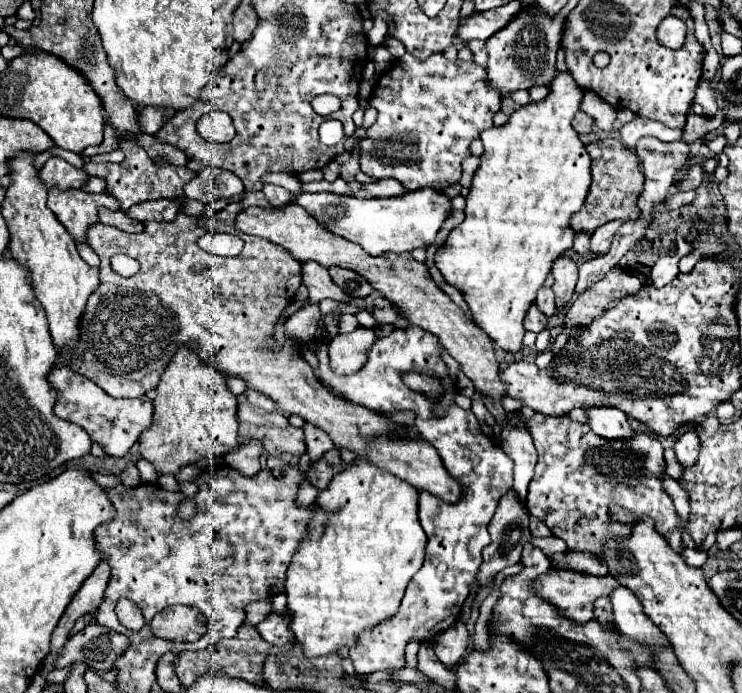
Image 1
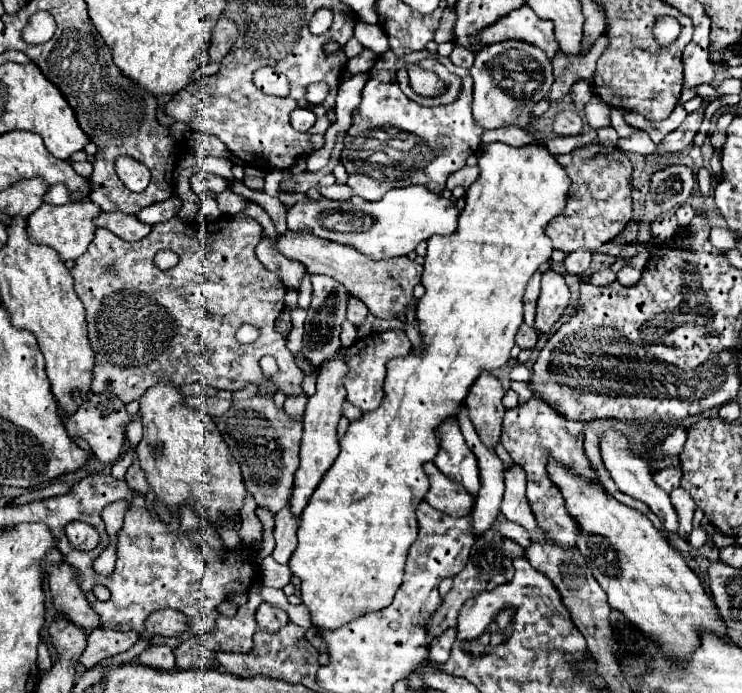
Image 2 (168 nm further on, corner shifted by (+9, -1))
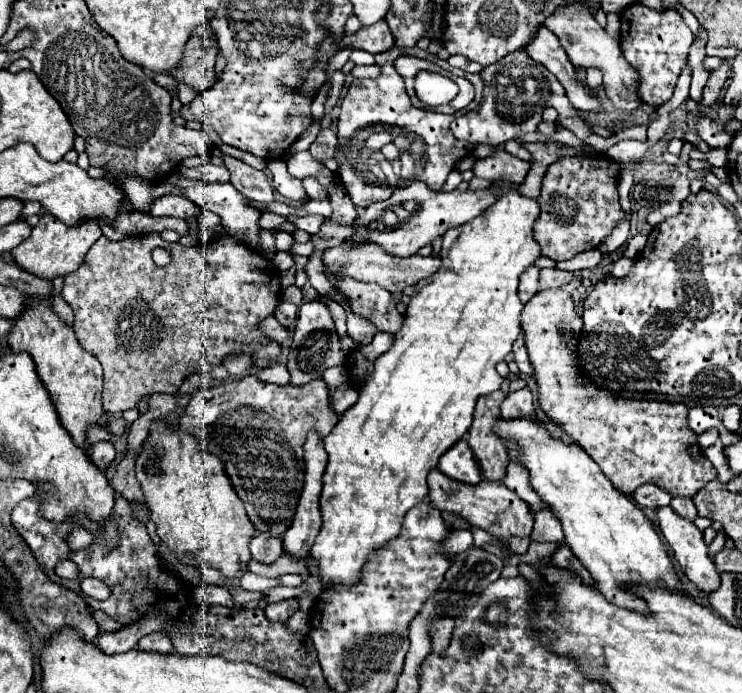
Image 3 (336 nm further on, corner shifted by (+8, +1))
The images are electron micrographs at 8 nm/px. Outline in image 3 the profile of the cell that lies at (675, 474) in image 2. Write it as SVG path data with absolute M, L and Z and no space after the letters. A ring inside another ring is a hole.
M643 483L641 487L637 487L633 491L633 499L649 509L657 509L657 507L665 507L671 501L669 491L665 491L663 487L655 485L655 483Z

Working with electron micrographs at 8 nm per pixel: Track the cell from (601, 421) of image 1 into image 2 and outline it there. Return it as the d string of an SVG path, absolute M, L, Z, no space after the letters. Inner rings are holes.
M608 429L600 441L600 451L602 451L602 459L604 459L604 465L610 473L610 477L614 479L614 483L618 485L618 489L642 503L646 503L650 507L650 511L662 521L662 529L666 533L676 533L680 535L678 531L678 515L676 515L676 509L672 507L670 503L670 495L664 493L654 481L652 481L652 471L648 467L648 463L640 457L640 455L632 455L632 451L628 449L628 441L624 435L620 435L618 431L612 431Z

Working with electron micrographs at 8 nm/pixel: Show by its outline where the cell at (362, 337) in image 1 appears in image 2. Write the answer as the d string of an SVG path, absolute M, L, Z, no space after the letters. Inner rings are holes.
M340 349L340 353L332 361L326 361L320 367L316 393L308 399L308 405L304 411L304 435L302 435L302 449L300 449L300 467L296 471L294 491L292 491L292 499L290 499L290 513L296 519L300 519L300 513L308 505L314 489L322 481L328 467L332 467L332 463L336 461L338 451L340 451L338 449L338 437L336 437L336 425L338 425L338 419L342 415L342 403L346 399L346 389L342 385L342 379L346 375L346 363L344 363L346 351L348 349Z

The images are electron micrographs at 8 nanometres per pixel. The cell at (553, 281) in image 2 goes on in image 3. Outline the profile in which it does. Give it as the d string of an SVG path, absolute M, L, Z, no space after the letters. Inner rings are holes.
M561 289L535 293L521 313L521 327L539 385L541 409L551 421L563 425L575 443L597 461L617 491L629 495L641 483L661 483L673 497L693 497L717 471L707 459L689 459L685 451L697 439L687 425L687 407L659 399L619 399L609 395L609 391L597 389L589 379L583 379L577 367L581 323L573 309L573 297Z

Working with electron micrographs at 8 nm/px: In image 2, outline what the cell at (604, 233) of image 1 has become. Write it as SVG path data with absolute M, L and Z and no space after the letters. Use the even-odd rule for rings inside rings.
M578 251L578 253L570 253L566 259L564 259L564 267L566 267L566 273L570 275L582 275L588 267L590 267L590 251Z

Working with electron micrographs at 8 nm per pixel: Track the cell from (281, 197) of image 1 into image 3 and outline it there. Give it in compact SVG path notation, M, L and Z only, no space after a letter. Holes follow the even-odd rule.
M225 157L225 165L231 173L231 183L241 189L241 193L247 199L255 199L261 203L271 203L275 199L271 183L267 179L267 175L263 171L257 171L249 165L245 165L243 161L235 159L235 157Z

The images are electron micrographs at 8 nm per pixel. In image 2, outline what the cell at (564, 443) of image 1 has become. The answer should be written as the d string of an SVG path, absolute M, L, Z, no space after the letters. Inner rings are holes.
M530 397L526 403L506 411L500 443L510 453L514 463L520 465L526 473L526 481L528 481L526 497L536 515L538 527L562 547L566 549L574 547L576 539L580 537L580 529L576 521L572 521L572 517L568 515L560 489L550 483L548 473L546 473L546 461L552 455L558 463L572 469L572 473L588 477L588 479L596 479L596 471L590 467L584 455L584 423L568 421L566 417L558 415L558 411L552 409L548 403L544 403L540 397Z

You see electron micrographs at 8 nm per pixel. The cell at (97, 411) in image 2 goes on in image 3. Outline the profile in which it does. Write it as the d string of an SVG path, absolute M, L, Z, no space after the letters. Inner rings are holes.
M99 441L89 447L89 457L97 467L105 471L111 465L111 461L115 459L115 447L109 441Z

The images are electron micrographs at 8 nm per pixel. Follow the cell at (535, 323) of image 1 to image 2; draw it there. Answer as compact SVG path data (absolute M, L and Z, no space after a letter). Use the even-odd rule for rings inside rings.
M522 323L520 331L518 331L518 335L516 335L516 345L518 345L520 349L534 349L536 343L538 343L536 331L534 331L532 327L528 327L528 325Z

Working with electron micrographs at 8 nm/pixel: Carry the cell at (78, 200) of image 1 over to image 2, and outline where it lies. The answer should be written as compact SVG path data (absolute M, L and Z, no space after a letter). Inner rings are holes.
M90 199L78 201L78 203L66 203L60 207L54 205L40 205L26 221L26 231L32 243L36 245L48 245L52 247L58 257L62 261L70 261L70 259L78 259L88 245L92 243L92 237L96 233L96 225L94 225L94 217L100 213L100 207L96 203L92 203Z

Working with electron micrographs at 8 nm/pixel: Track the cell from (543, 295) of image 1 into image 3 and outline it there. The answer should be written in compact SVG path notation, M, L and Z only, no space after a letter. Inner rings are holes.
M533 265L521 275L521 283L519 283L519 299L521 299L521 303L527 303L537 291L539 291L539 267Z

